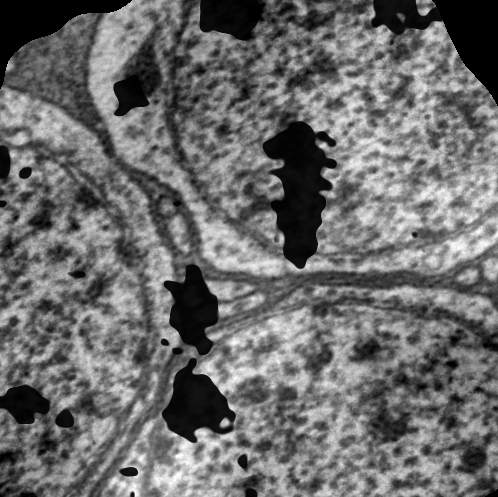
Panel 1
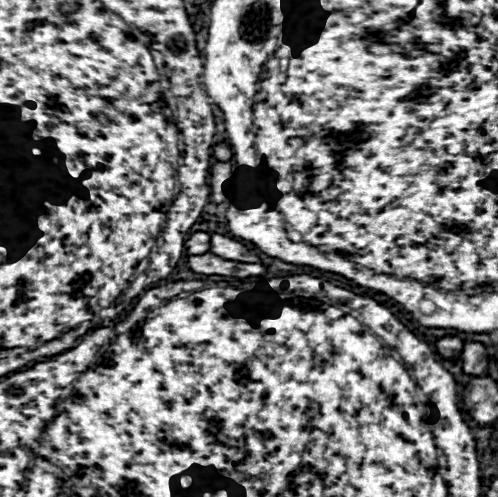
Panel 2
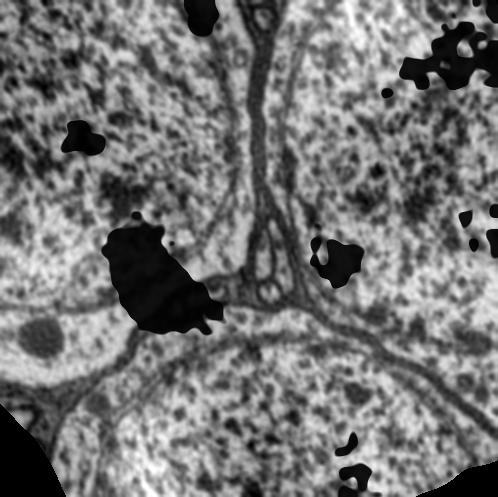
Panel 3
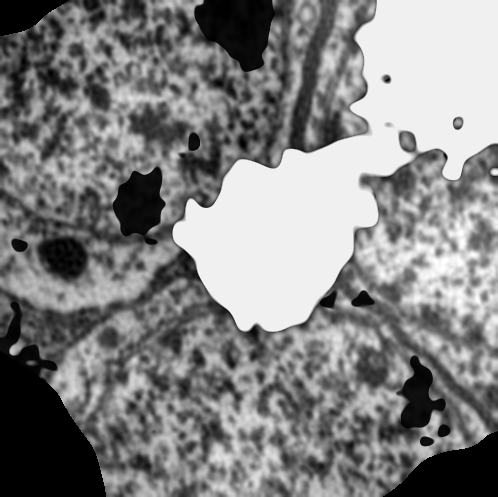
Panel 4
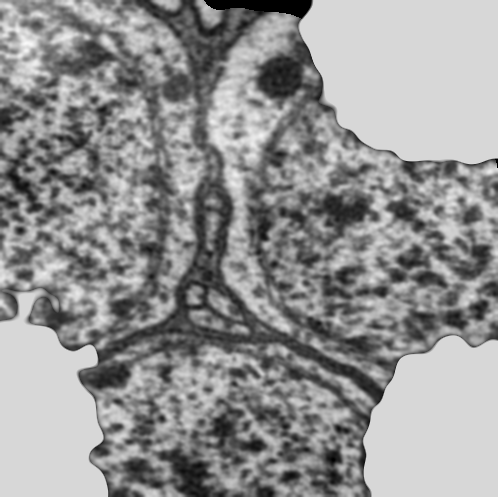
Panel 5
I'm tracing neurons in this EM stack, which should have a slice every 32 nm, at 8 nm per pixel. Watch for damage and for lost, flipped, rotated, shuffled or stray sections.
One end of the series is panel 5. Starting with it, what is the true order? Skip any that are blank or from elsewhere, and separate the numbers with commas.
5, 3, 2, 4, 1

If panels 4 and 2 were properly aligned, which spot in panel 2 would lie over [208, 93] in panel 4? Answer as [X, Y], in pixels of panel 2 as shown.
[373, 199]

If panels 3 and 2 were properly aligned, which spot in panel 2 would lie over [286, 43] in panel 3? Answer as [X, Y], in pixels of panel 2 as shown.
[415, 356]

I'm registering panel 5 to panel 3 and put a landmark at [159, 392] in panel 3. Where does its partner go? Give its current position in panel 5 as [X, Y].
[149, 152]

